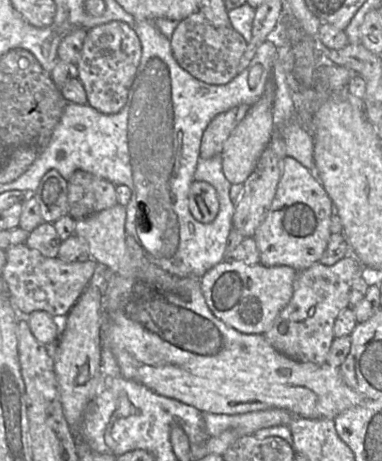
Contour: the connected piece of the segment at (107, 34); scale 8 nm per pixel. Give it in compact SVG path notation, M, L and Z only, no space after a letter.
M112 21L87 31L77 62L78 79L82 83L87 104L110 115L126 104L141 58L141 43L135 30L121 21Z

